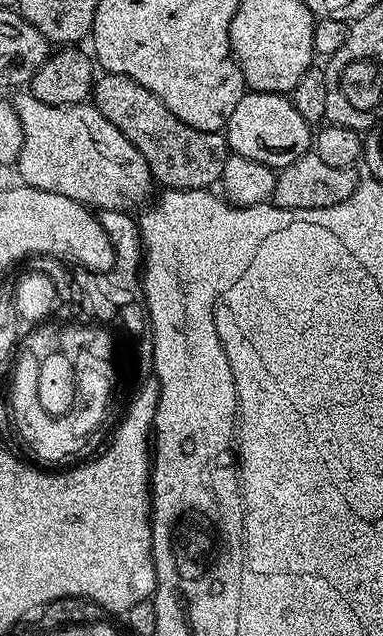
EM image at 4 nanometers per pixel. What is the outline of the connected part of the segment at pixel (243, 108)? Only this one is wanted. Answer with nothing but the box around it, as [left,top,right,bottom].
[225,90,313,169]

